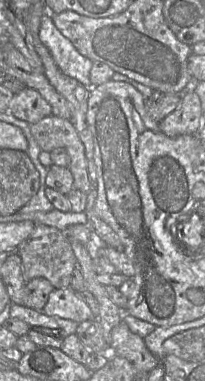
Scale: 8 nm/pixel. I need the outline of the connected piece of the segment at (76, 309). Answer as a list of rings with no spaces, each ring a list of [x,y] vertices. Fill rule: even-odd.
[[[70,287],[55,288],[50,293],[42,312],[48,316],[60,317],[77,323],[94,319],[88,304]]]

